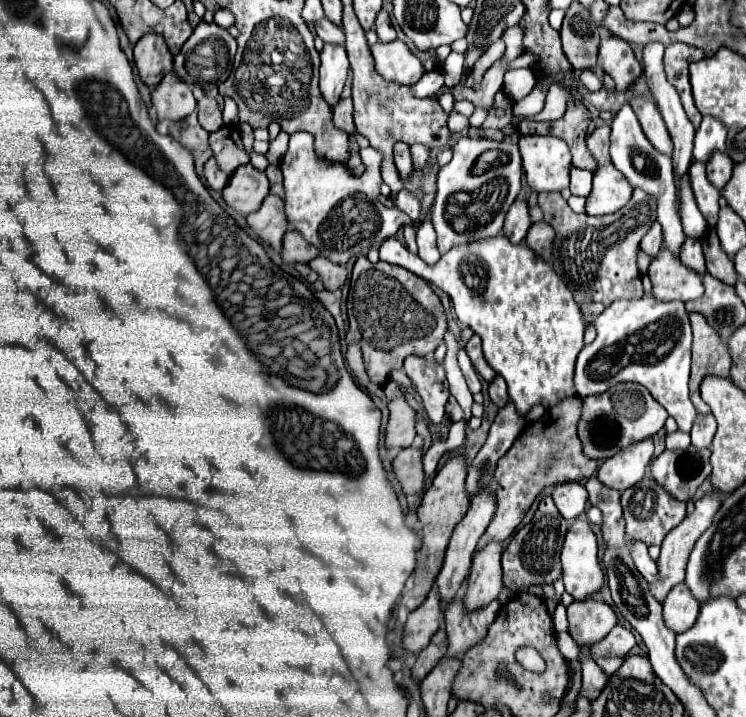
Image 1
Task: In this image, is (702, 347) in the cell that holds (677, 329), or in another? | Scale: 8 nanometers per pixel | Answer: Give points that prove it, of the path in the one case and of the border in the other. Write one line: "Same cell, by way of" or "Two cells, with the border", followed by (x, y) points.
Two cells, with the border (689, 313), (690, 325), (691, 328), (693, 328), (693, 359), (690, 367), (689, 388), (691, 402), (695, 405), (695, 408), (697, 409), (698, 413)

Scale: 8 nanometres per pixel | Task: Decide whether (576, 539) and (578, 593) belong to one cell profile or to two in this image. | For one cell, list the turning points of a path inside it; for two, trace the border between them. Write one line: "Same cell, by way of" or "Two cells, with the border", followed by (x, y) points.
Same cell, by way of (579, 560), (579, 592)

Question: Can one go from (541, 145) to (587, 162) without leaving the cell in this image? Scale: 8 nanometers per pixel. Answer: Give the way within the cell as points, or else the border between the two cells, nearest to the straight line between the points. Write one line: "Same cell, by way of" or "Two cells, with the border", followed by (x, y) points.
Two cells, with the border (522, 135), (551, 135), (557, 138), (562, 138), (569, 145), (570, 153), (572, 156), (572, 167)

